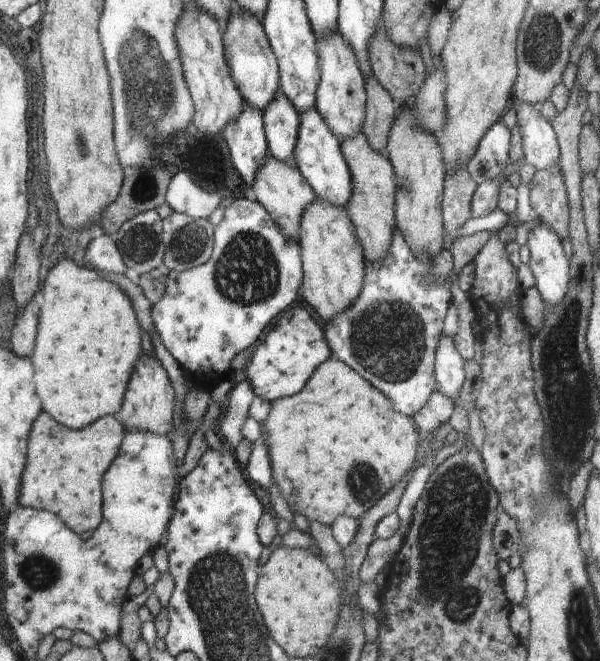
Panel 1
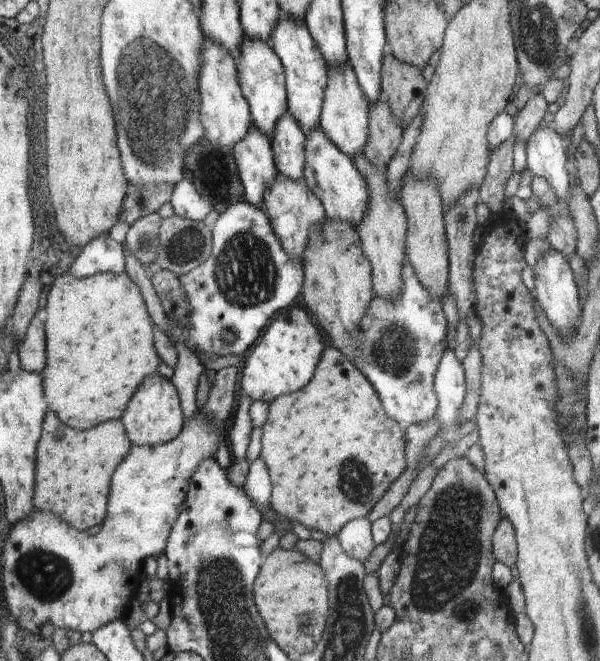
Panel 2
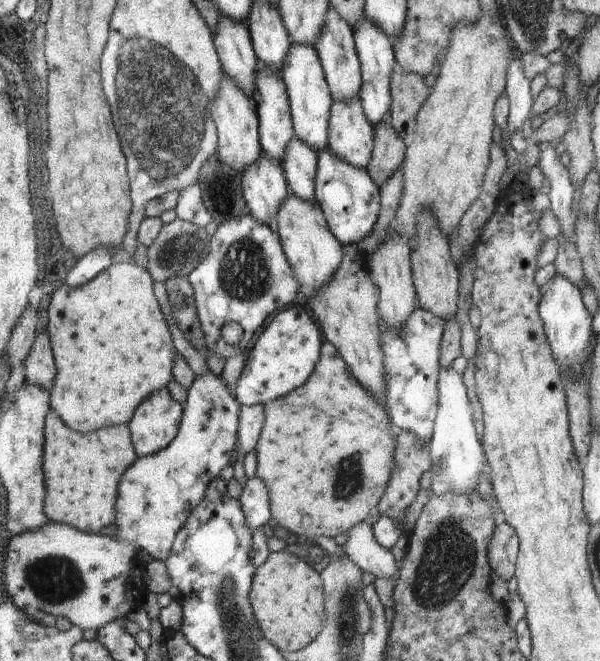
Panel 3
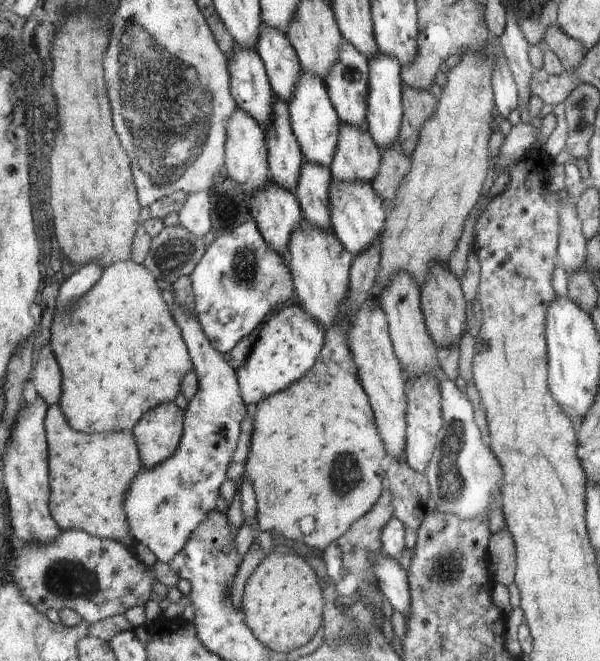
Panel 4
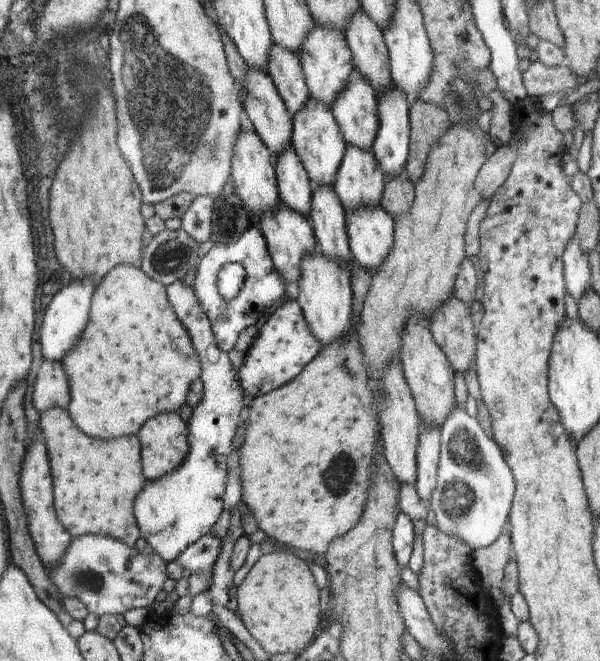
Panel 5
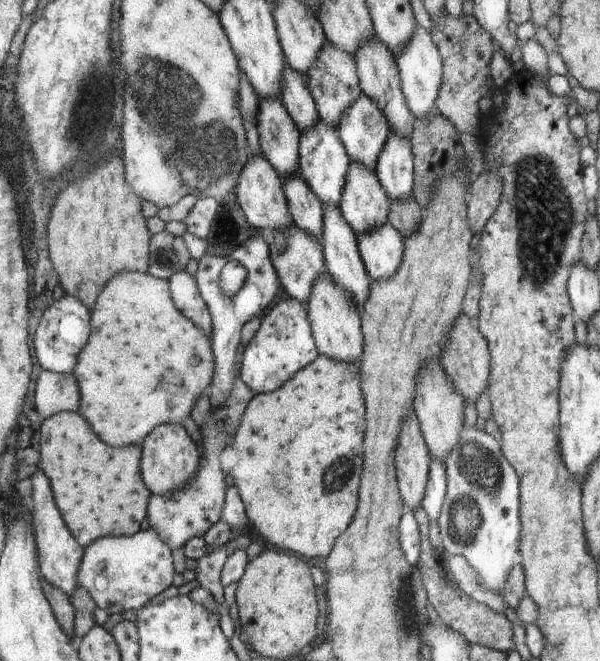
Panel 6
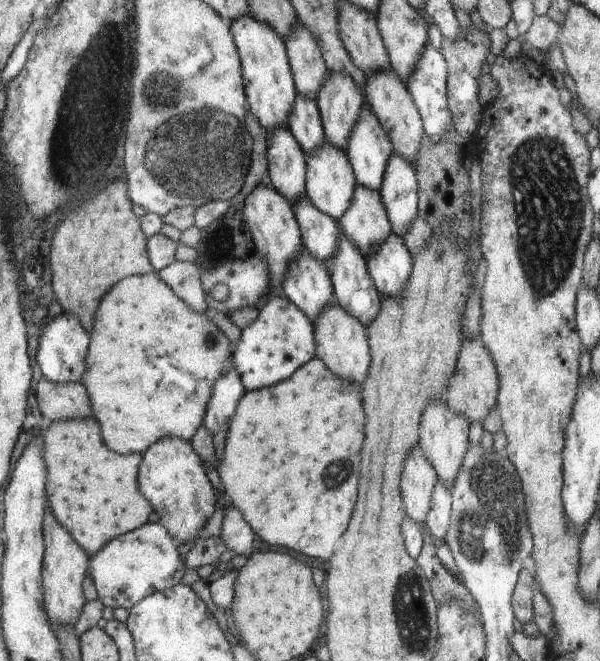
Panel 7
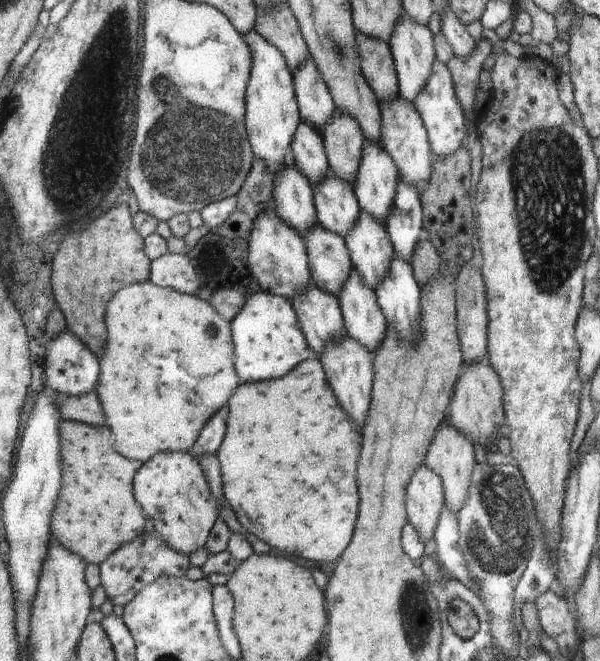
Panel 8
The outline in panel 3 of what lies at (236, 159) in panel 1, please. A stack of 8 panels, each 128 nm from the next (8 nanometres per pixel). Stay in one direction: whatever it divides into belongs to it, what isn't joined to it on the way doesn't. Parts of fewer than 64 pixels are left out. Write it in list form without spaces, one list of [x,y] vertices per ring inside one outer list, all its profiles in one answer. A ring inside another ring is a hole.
[[[265,153],[260,154],[260,158],[242,170],[243,195],[248,210],[260,224],[274,224],[276,214],[280,211],[280,204],[288,198],[287,177],[284,176],[284,169],[280,162],[270,160]]]

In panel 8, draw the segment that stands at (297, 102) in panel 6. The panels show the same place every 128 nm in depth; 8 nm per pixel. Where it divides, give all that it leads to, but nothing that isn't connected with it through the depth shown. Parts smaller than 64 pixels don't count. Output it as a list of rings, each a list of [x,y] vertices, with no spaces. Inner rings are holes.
[[[302,120],[292,140],[291,158],[296,160],[298,170],[308,176],[312,185],[320,182],[329,172],[322,131]]]

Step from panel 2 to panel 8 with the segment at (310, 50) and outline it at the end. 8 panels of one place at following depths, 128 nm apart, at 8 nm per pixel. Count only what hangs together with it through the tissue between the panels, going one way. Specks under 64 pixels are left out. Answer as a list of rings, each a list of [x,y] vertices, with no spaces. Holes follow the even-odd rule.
[[[327,173],[313,187],[317,222],[344,238],[355,228],[362,211],[355,186]]]

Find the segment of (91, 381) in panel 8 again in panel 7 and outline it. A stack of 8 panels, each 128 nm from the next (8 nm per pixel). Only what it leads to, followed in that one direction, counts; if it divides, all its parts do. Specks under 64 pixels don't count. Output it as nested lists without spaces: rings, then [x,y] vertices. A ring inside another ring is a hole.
[[[66,312],[50,318],[48,326],[42,328],[38,336],[38,350],[36,360],[40,365],[42,376],[52,384],[66,384],[68,382],[81,382],[86,374],[86,356],[90,344],[89,333],[78,324],[78,320]]]

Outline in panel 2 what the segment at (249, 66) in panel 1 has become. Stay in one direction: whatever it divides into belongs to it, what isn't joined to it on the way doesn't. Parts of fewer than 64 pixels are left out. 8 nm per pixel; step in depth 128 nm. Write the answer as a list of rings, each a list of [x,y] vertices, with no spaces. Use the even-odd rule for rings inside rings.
[[[246,33],[240,46],[240,54],[234,59],[238,65],[240,88],[243,89],[248,104],[251,105],[253,123],[260,132],[271,138],[278,120],[288,111],[286,69],[283,67],[283,61],[270,43],[250,38]]]

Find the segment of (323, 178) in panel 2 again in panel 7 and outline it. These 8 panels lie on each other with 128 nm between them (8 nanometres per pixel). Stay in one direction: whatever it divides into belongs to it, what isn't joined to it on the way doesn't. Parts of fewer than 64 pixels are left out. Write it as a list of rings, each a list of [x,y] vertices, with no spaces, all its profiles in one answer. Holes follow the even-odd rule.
[[[392,232],[391,236],[388,236],[383,244],[376,246],[376,250],[368,254],[366,259],[371,278],[380,294],[402,294],[400,290],[404,290],[408,283],[414,259],[408,252],[402,236]]]

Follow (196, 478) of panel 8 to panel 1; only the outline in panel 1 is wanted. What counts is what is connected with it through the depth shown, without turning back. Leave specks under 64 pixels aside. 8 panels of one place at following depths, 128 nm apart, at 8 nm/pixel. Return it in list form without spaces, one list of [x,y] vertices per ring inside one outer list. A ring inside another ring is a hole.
[[[148,354],[148,360],[140,364],[140,372],[136,372],[136,380],[132,380],[132,388],[128,388],[128,400],[124,400],[122,410],[114,414],[116,420],[123,423],[127,430],[144,430],[152,434],[170,434],[174,422],[174,386],[168,380],[160,360]]]

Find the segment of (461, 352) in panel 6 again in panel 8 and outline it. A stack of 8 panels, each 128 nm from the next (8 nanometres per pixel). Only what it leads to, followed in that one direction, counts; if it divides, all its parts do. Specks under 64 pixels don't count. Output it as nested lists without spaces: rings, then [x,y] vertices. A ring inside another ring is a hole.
[[[487,357],[482,362],[472,362],[465,365],[466,370],[460,375],[458,386],[455,387],[451,396],[448,414],[451,426],[464,436],[470,436],[474,445],[486,446],[490,440],[496,440],[498,428],[504,420],[502,410],[502,385],[501,380]]]

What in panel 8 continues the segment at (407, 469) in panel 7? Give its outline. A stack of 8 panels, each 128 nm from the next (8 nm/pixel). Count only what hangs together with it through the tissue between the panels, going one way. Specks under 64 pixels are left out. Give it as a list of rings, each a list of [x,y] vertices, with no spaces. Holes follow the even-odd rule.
[[[424,463],[420,464],[407,487],[407,510],[408,520],[424,543],[434,539],[445,500],[443,480]]]

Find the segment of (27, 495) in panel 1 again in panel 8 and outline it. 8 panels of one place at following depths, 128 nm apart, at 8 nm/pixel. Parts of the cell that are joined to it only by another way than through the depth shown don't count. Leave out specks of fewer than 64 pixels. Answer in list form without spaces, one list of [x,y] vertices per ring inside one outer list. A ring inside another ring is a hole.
[[[74,421],[60,424],[60,456],[63,461],[63,488],[51,521],[54,539],[84,561],[104,563],[122,544],[135,540],[146,526],[146,512],[134,500],[132,478],[143,461],[118,456],[111,428]],[[64,444],[64,454],[62,454]],[[64,490],[64,494],[62,494]]]

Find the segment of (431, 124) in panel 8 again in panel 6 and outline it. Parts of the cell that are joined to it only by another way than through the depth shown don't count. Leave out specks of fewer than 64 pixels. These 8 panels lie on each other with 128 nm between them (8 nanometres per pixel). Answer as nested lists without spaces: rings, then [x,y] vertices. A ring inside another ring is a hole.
[[[420,25],[416,26],[416,32],[412,34],[410,42],[398,54],[394,55],[399,67],[400,84],[408,108],[418,120],[427,120],[432,114],[438,113],[436,111],[436,98],[439,96],[443,72],[442,54],[439,52],[439,47],[435,44],[431,33],[428,33]]]

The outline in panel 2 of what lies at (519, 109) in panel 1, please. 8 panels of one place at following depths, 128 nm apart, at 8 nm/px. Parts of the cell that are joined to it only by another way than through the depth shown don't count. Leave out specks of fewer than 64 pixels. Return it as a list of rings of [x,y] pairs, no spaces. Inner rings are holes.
[[[551,125],[534,130],[526,140],[528,170],[536,176],[544,177],[552,186],[554,196],[560,200],[568,198],[570,176],[568,176],[566,147],[562,137]]]

